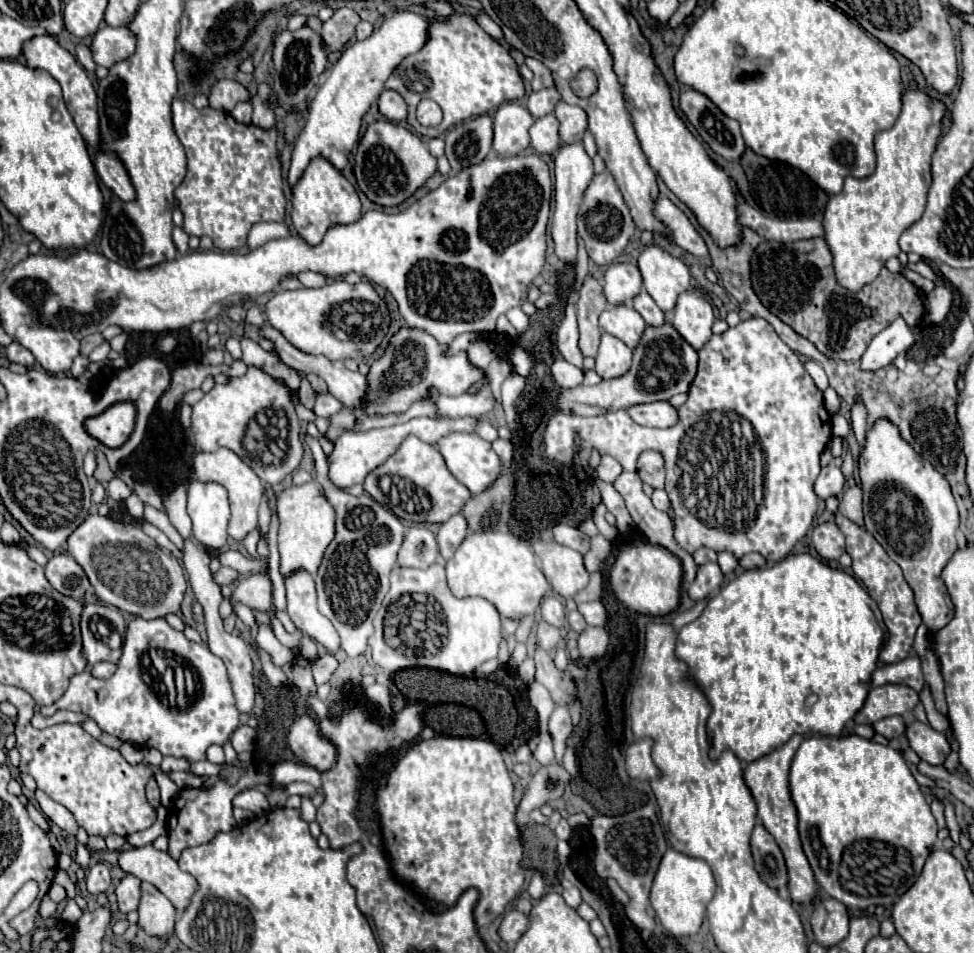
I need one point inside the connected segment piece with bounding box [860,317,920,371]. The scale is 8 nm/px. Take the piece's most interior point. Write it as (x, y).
(898, 337)

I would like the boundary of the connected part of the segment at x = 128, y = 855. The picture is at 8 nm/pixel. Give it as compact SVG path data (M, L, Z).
M150 843L120 851L120 867L122 871L152 883L178 911L184 911L190 905L190 899L198 889L198 883L190 873L184 873L168 853L154 849Z

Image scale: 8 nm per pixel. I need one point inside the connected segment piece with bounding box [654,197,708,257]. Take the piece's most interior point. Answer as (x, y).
(683, 232)

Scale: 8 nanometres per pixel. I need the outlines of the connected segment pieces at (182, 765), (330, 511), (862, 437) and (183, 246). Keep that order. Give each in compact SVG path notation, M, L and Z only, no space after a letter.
M164 757L164 761L160 763L160 771L164 775L168 775L170 771L186 771L188 769L188 761L186 759L176 759L176 757Z
M310 481L300 487L292 485L282 493L278 493L276 511L280 517L280 531L278 531L280 575L286 579L300 569L308 571L310 575L316 575L322 555L330 545L330 541L334 539L334 517L336 517L334 507L324 497L320 485L316 481Z
M856 401L854 407L852 407L852 431L856 433L856 439L858 443L866 443L866 431L868 431L868 425L866 425L866 409L862 405L862 401Z
M176 227L172 231L172 239L174 239L174 245L178 249L180 255L184 255L188 251L188 233L182 229L182 227Z

